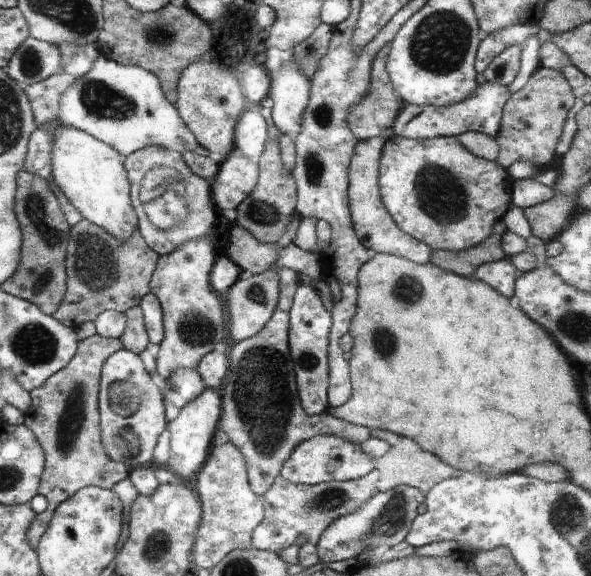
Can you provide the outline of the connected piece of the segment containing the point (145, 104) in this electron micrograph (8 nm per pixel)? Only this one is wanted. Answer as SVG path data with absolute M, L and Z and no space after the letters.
M99 55L92 68L79 76L60 98L58 124L73 127L113 147L124 159L129 154L155 145L183 154L193 151L208 155L216 164L223 163L227 155L211 153L197 143L189 127L183 123L176 106L165 99L157 77L139 66L126 66Z

